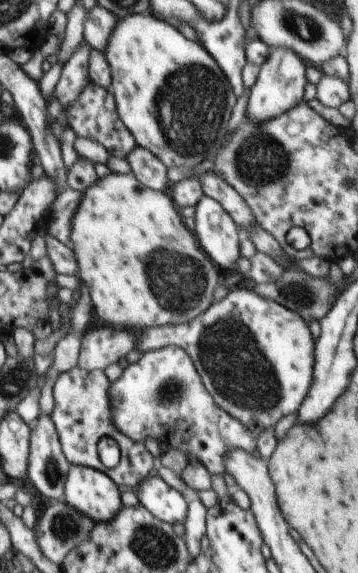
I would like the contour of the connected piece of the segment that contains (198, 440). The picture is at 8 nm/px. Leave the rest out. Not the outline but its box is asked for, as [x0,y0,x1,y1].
[110,345,256,476]

